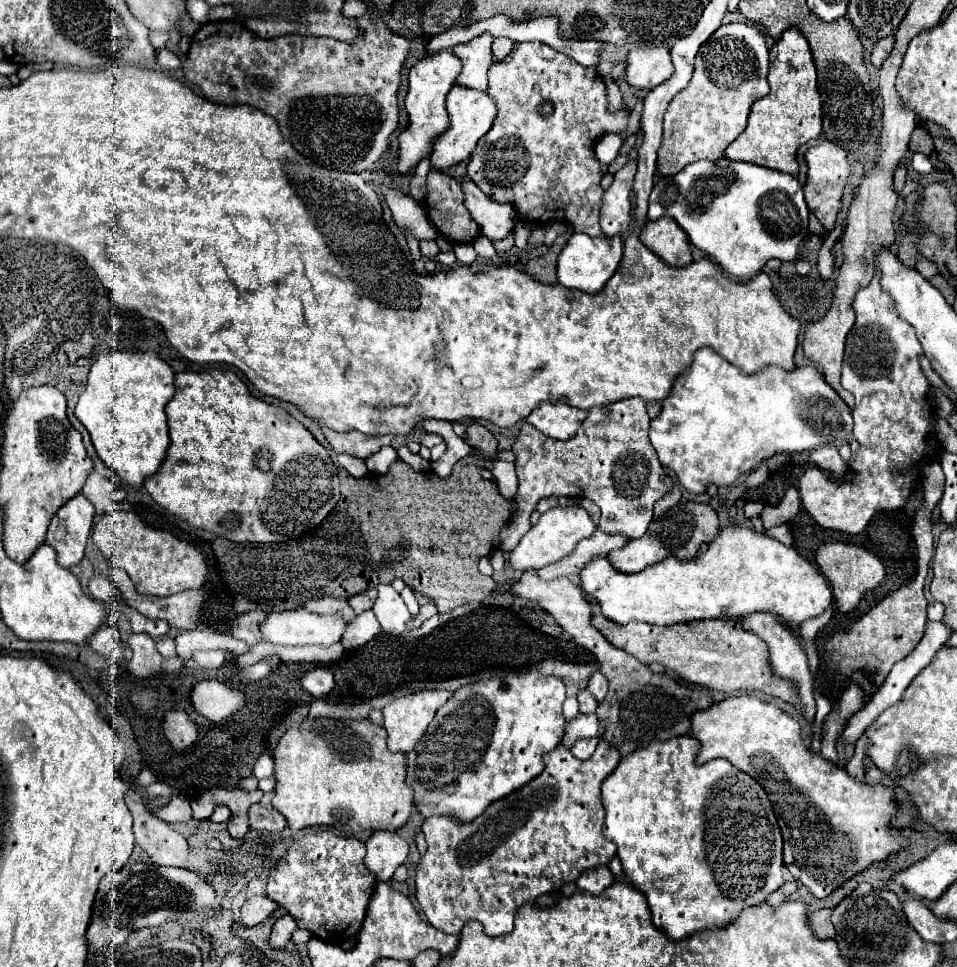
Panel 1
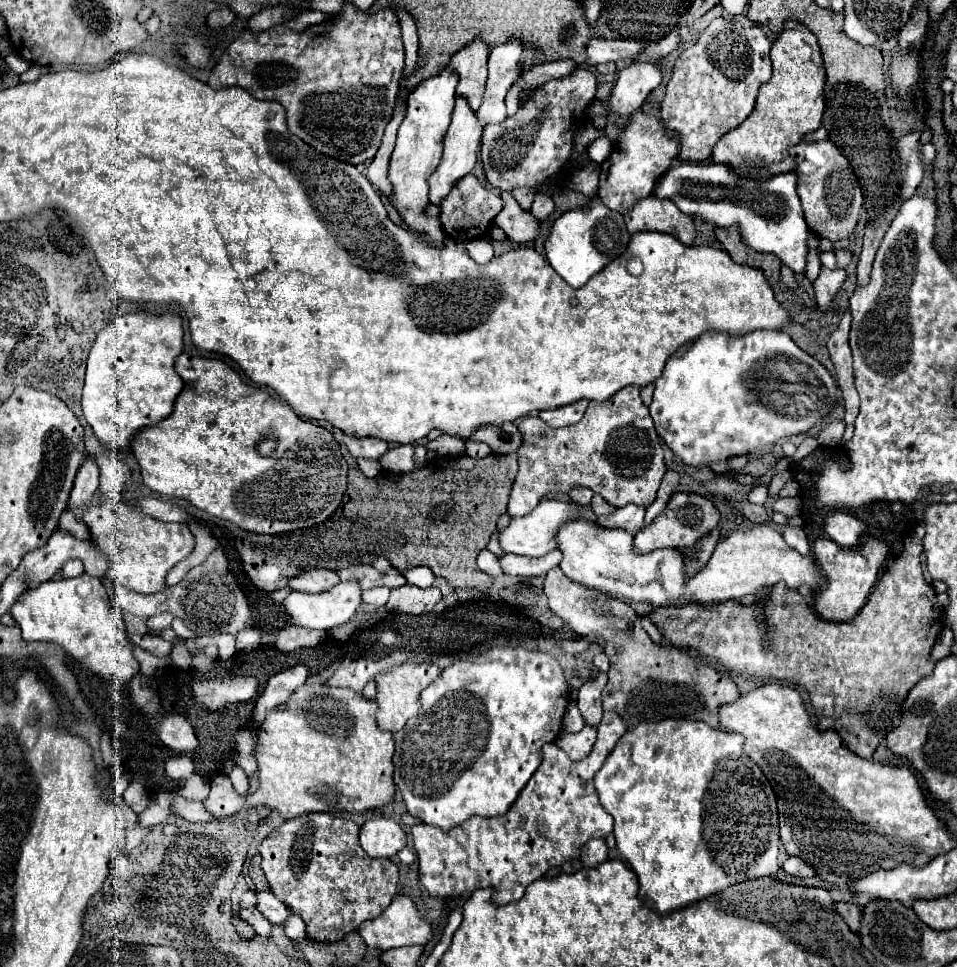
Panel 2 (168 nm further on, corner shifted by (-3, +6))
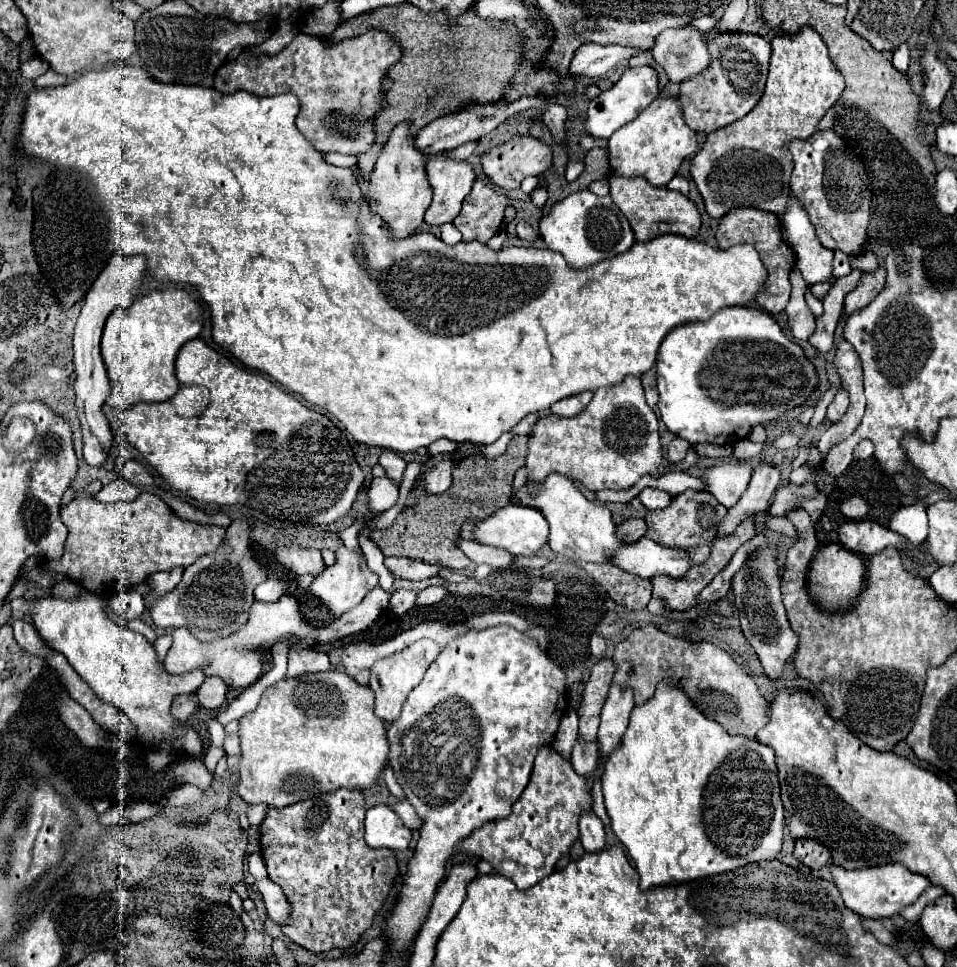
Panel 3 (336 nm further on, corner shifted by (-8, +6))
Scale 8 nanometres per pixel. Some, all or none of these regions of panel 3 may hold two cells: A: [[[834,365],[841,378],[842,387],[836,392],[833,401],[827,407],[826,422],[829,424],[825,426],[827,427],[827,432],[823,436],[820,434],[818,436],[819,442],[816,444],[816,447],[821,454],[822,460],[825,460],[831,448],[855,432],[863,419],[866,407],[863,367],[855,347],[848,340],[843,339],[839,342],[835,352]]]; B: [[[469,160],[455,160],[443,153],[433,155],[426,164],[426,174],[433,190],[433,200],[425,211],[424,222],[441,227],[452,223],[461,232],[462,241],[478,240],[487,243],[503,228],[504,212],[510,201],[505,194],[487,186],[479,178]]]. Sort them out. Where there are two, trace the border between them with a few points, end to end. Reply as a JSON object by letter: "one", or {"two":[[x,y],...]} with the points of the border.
{"A":{"two":[[841,388],[848,394],[848,407],[842,418],[829,425]]},"B":{"two":[[478,177],[463,198],[461,209],[452,220],[452,223]]}}

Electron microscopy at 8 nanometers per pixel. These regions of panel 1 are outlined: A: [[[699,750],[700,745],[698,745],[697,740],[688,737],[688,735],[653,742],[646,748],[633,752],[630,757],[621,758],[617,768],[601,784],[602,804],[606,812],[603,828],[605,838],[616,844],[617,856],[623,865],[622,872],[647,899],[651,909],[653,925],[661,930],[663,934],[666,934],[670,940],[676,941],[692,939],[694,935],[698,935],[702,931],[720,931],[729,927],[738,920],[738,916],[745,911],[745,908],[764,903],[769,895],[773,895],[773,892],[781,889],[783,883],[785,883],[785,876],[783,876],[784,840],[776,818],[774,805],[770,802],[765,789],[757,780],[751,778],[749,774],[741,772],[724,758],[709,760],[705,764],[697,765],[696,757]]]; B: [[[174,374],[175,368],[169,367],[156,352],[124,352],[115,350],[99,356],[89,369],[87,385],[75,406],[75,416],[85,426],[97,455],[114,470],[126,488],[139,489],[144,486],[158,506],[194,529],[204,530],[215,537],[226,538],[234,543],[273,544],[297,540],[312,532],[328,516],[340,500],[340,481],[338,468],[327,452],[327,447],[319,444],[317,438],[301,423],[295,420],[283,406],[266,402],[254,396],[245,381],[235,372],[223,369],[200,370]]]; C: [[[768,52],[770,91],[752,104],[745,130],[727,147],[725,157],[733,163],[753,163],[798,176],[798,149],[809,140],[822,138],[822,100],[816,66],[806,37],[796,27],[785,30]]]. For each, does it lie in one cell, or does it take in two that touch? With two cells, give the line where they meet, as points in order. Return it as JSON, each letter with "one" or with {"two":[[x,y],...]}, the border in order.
{"A":"one","B":{"two":[[175,374],[174,393],[164,406],[169,445],[160,468],[143,482],[144,485]]},"C":"one"}

